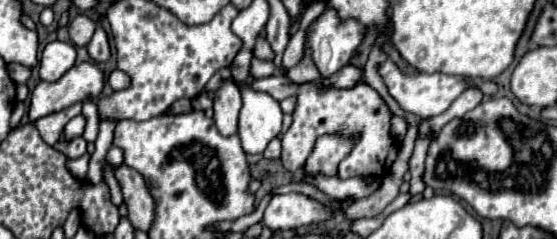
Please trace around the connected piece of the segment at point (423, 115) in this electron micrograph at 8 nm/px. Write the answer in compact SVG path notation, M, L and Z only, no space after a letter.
M387 59L379 65L379 75L381 75L383 83L387 85L389 95L399 103L399 107L419 119L429 119L429 117L441 115L443 111L449 109L453 101L467 87L479 87L483 93L489 93L489 95L493 95L497 91L497 85L493 81L481 81L481 83L473 85L473 83L467 83L461 76L445 75L445 73L423 73L413 67L407 67L405 71L401 71L391 59Z

